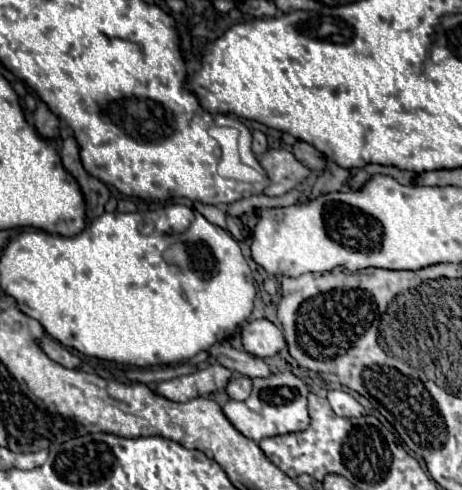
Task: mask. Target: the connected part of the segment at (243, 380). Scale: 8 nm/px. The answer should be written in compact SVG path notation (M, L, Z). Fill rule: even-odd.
M239 377L239 379L229 381L227 393L229 393L229 397L235 399L235 401L247 399L249 393L251 393L251 379L249 379L249 377Z

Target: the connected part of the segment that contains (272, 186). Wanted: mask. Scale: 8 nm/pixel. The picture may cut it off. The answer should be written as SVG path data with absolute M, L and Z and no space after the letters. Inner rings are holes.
M267 149L263 155L257 157L261 167L267 171L269 187L263 191L263 195L275 197L291 191L303 179L309 175L309 169L291 153L285 149Z

